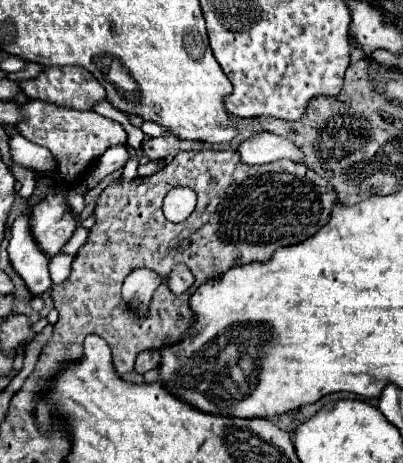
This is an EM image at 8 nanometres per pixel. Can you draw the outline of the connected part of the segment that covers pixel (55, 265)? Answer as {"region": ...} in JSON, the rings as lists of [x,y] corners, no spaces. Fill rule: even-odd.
{"region":[[[59,252],[55,254],[55,258],[51,258],[49,262],[49,272],[51,272],[51,280],[53,284],[59,284],[59,282],[65,282],[69,272],[71,272],[71,260],[75,256],[71,254],[65,254],[65,252]]]}

